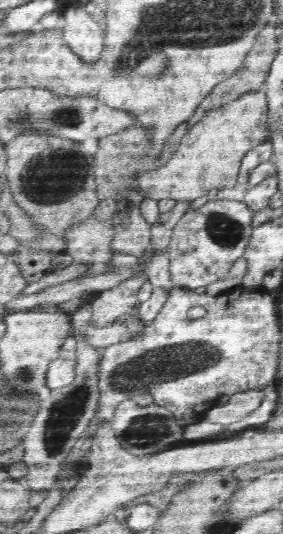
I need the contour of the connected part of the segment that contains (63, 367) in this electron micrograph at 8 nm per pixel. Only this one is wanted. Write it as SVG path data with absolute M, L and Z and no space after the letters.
M71 333L62 344L59 357L46 373L46 386L51 390L67 387L74 379L77 365L77 339Z

